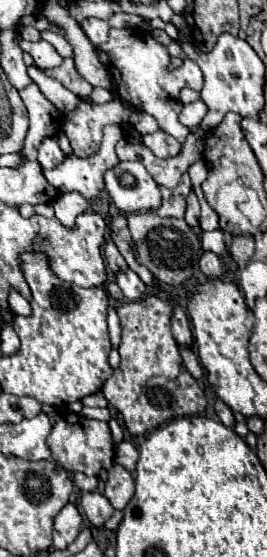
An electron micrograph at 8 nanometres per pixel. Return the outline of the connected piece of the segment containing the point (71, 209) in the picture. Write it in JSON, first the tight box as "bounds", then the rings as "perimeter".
{"bounds":[52,192,88,226],"perimeter":[[[66,192],[62,196],[58,196],[54,202],[52,202],[54,210],[56,210],[56,218],[66,224],[66,226],[72,226],[74,224],[74,218],[82,212],[88,210],[88,202],[84,196],[80,196],[78,192]]]}

